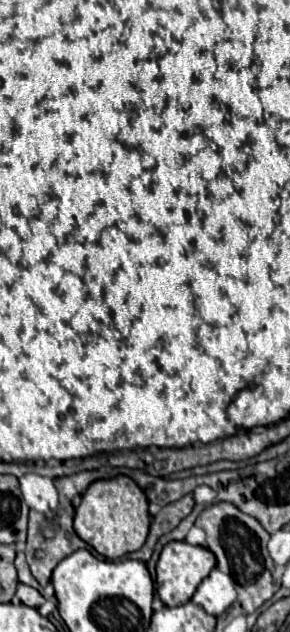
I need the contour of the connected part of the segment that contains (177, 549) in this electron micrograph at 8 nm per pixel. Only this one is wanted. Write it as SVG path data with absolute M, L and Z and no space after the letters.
M172 540L162 548L158 564L156 564L156 594L160 596L160 600L166 606L186 604L192 598L192 594L196 592L198 584L210 574L210 570L214 566L216 566L216 556L208 548L192 546L184 540L182 542Z

